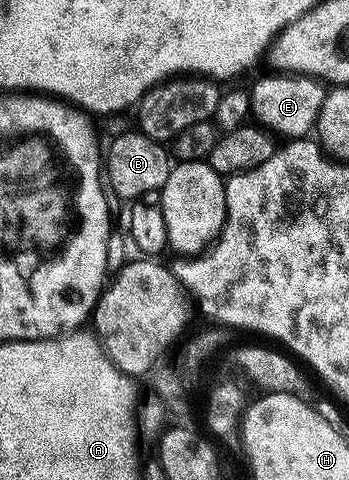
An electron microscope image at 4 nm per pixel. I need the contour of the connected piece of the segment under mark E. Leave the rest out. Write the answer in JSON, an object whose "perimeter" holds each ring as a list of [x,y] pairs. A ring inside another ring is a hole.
{"perimeter":[[[271,74],[250,87],[251,118],[273,136],[285,135],[283,138],[288,141],[305,138],[315,128],[316,119],[320,116],[326,94],[325,84],[307,75]]]}

